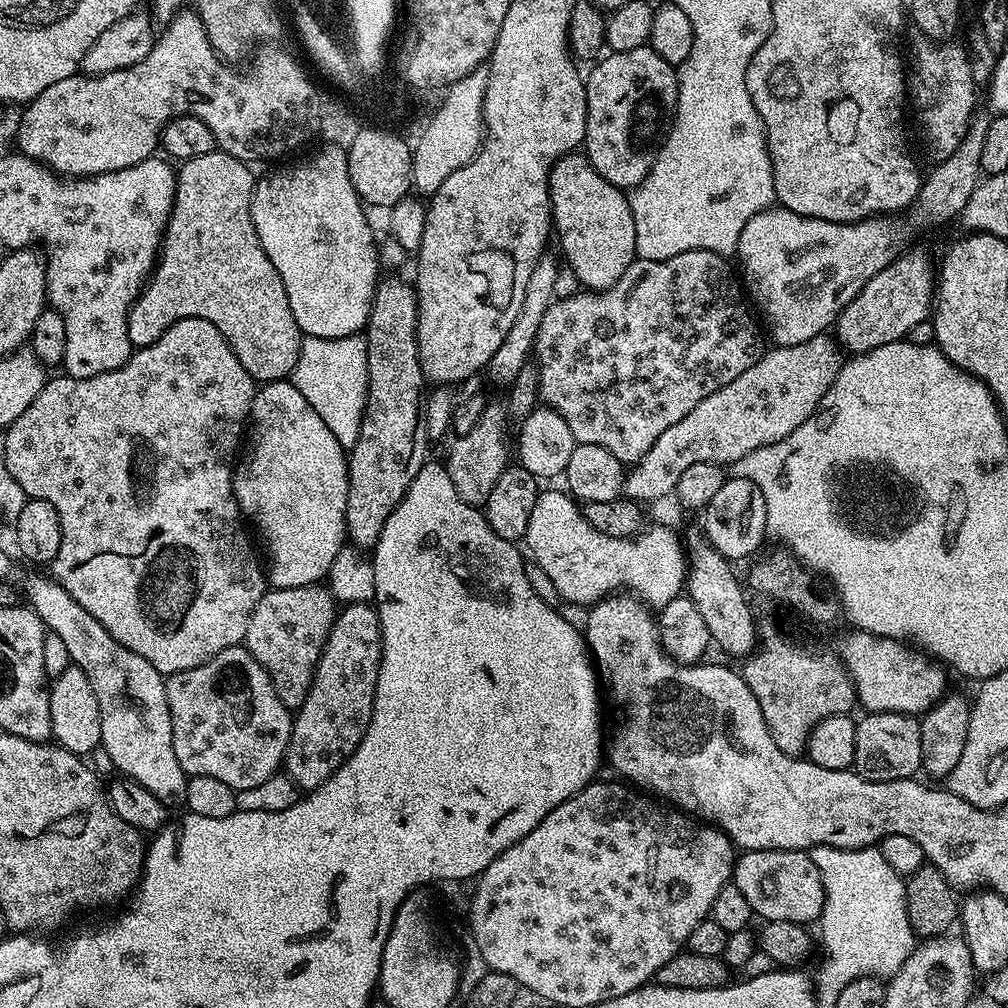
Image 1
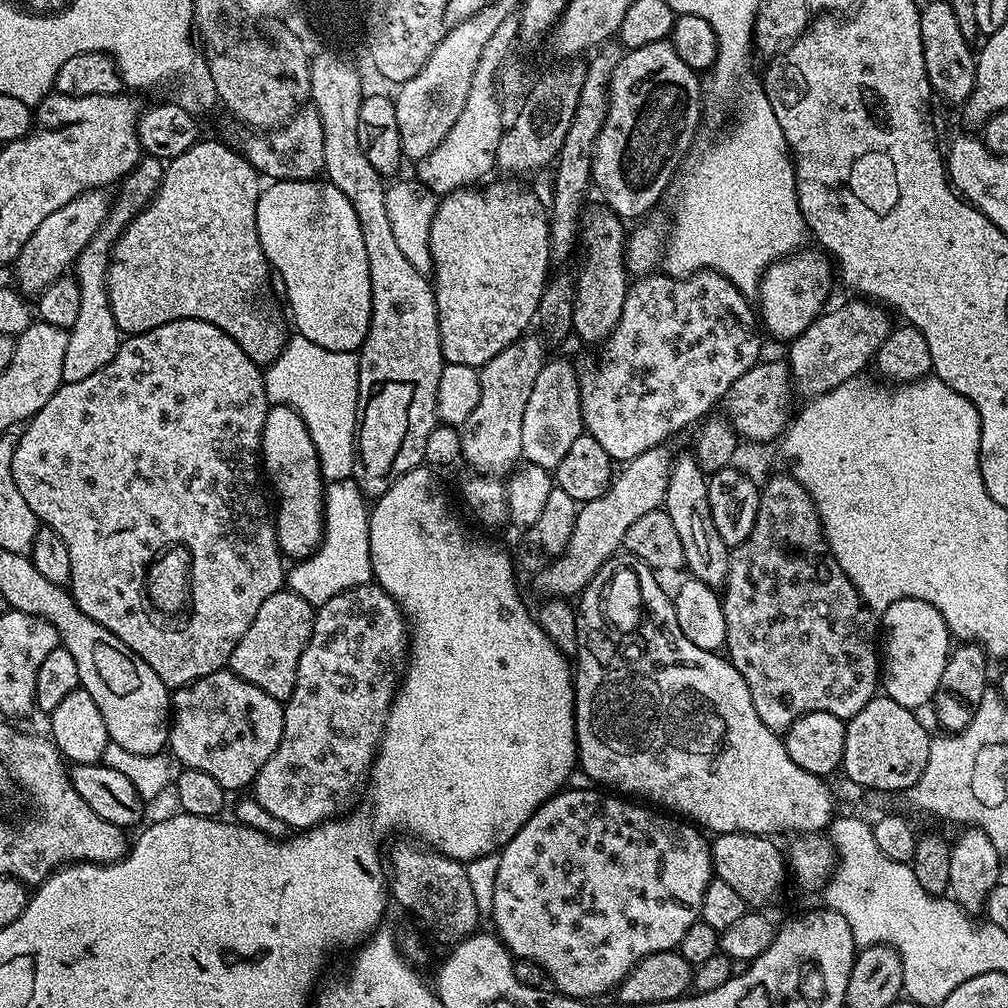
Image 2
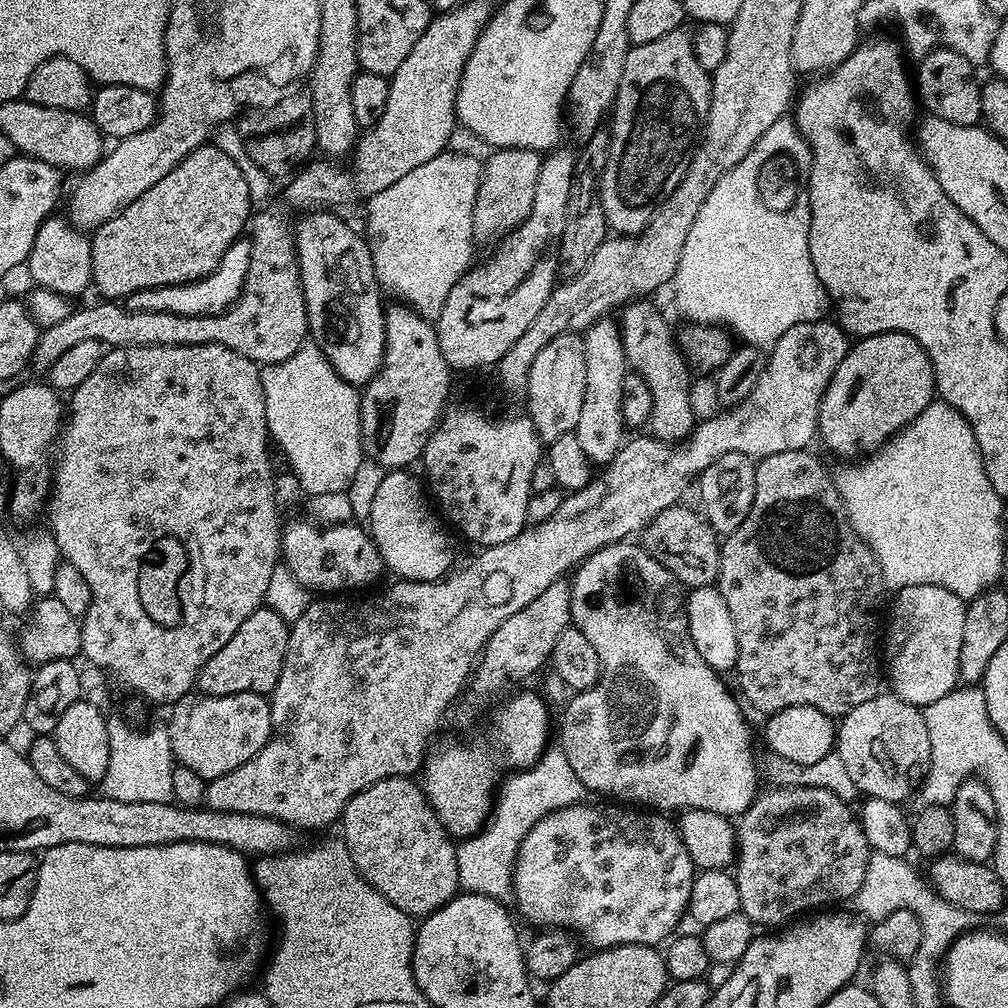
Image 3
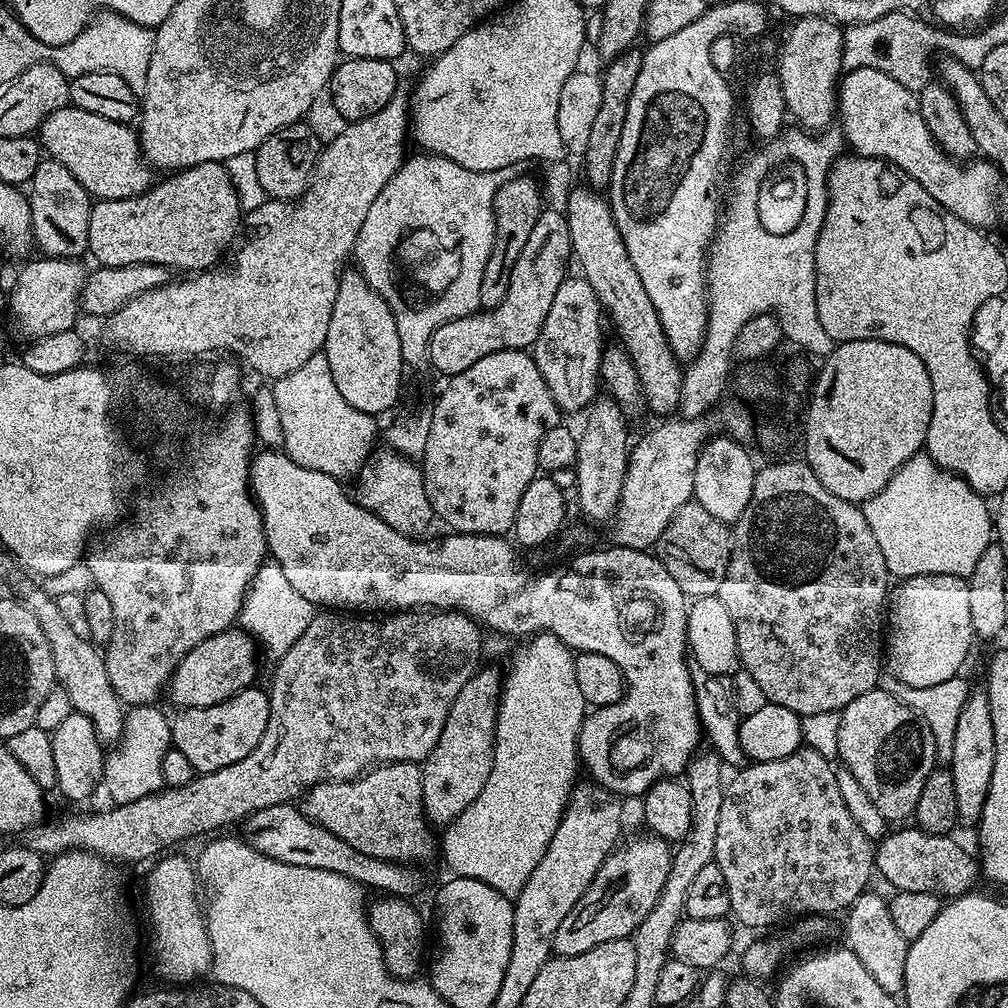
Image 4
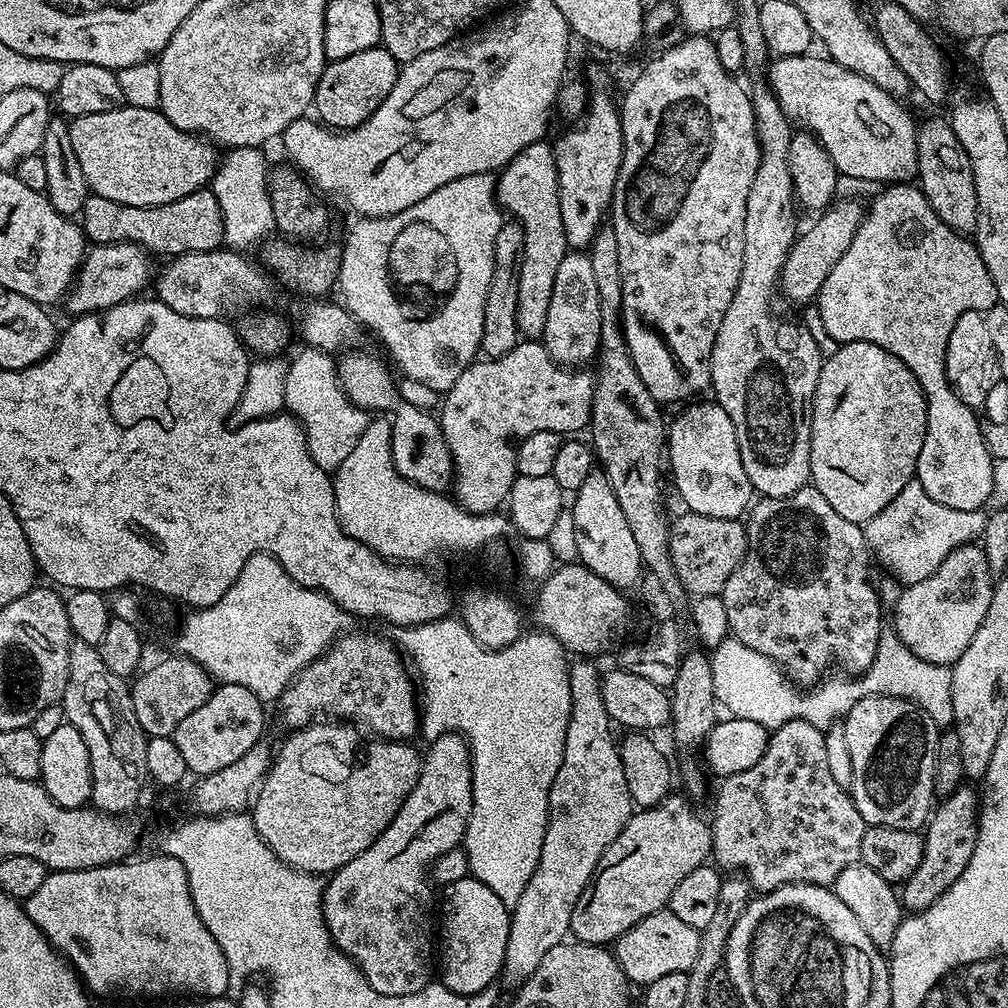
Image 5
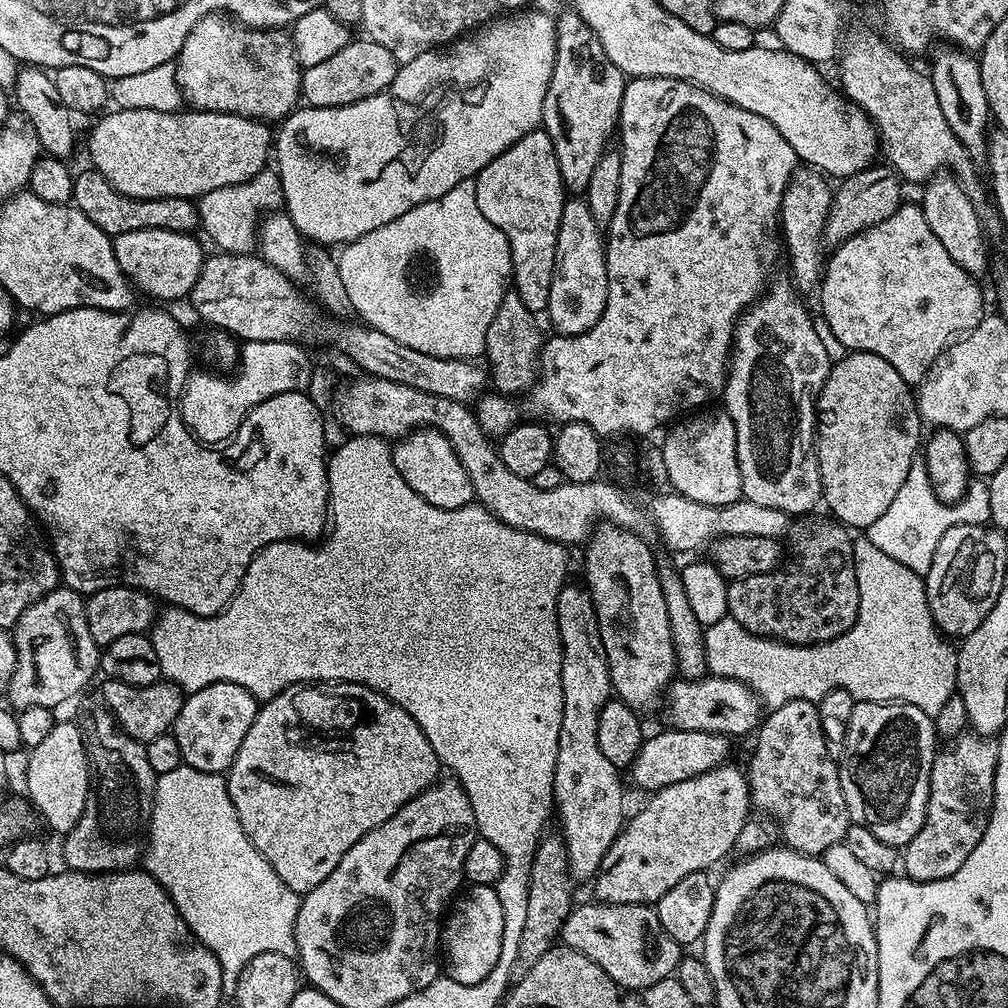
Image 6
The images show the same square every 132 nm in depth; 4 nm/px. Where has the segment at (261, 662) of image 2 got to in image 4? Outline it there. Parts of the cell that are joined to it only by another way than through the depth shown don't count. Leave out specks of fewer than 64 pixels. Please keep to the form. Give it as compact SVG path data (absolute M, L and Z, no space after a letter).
M229 630L206 638L202 642L198 642L198 646L190 649L174 670L171 681L166 688L166 696L169 696L176 703L177 709L205 708L226 702L232 696L237 696L244 688L253 687L257 683L256 652L258 653L257 641L243 630Z

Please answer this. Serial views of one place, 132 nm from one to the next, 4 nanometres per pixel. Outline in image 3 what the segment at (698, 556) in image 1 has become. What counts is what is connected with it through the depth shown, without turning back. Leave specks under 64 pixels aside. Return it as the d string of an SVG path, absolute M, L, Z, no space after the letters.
M641 298L625 304L618 316L622 346L626 350L629 369L646 382L652 399L651 435L668 444L679 444L687 440L698 423L698 416L692 413L692 388L688 385L689 361L676 345L672 328L664 316Z

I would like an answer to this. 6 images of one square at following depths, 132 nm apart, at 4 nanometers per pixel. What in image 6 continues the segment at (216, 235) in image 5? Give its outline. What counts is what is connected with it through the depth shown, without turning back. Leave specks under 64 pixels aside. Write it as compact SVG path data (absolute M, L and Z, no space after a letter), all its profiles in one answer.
M95 170L87 171L75 173L72 182L71 203L78 210L82 210L82 214L86 218L90 218L90 222L94 222L94 226L98 226L98 230L102 230L110 237L126 234L130 230L192 232L199 225L200 215L196 213L196 205L192 200L186 198L150 198L149 200L130 198L126 194L114 190L114 186L110 186L110 182L102 173Z

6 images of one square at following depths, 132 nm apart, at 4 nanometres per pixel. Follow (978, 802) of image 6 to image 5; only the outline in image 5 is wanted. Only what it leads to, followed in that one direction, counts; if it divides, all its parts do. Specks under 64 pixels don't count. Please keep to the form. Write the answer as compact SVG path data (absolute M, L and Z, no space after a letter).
M967 786L958 787L935 805L922 832L924 853L918 864L918 870L914 870L914 874L910 874L910 878L904 881L898 892L901 905L909 913L925 912L927 908L934 906L934 902L938 902L938 898L942 898L942 894L946 894L946 890L950 890L950 886L954 886L954 882L958 882L958 878L962 878L962 870L966 870L966 862L970 862L970 854L974 854L979 829L977 789L975 792L974 789L967 788Z

